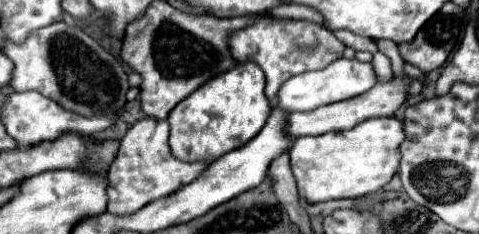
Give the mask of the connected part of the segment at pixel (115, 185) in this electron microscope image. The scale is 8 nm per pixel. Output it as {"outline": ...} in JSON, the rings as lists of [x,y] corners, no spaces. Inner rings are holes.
{"outline":[[[147,117],[137,121],[121,139],[119,153],[113,159],[107,173],[109,175],[107,211],[111,215],[131,215],[151,201],[163,199],[179,191],[183,185],[195,181],[203,173],[203,169],[207,169],[205,163],[185,163],[175,159],[169,151],[167,139],[169,139],[169,123]]]}

